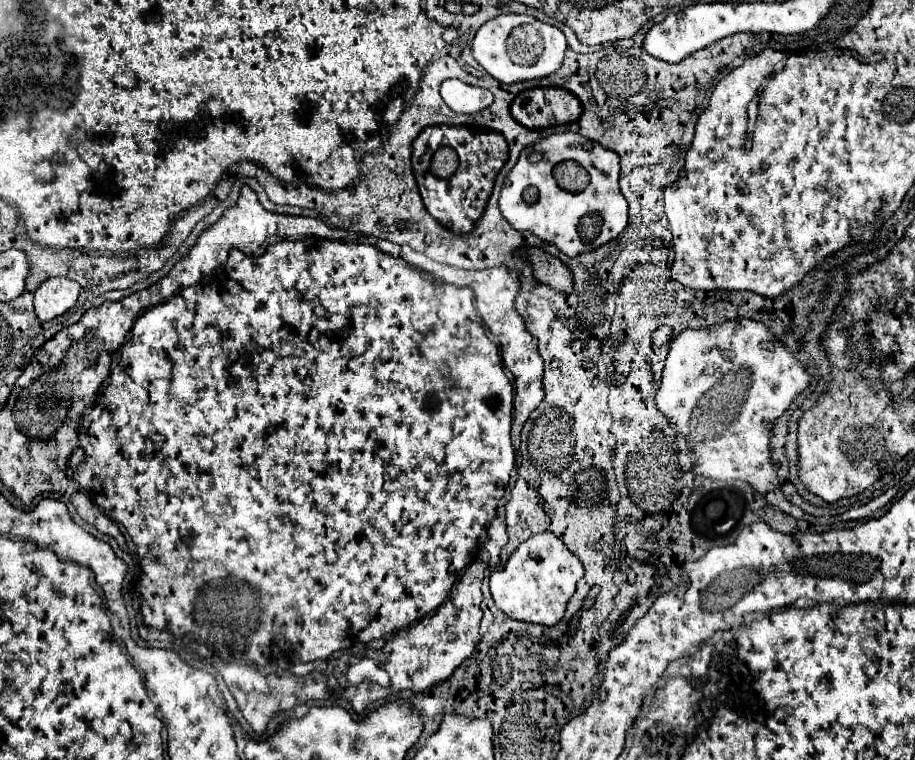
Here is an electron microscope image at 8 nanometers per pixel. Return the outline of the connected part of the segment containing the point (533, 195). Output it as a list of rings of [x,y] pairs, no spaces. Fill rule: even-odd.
[[[561,133],[549,135],[539,143],[521,151],[517,165],[509,171],[505,185],[499,195],[499,209],[505,221],[515,231],[531,231],[535,237],[553,243],[565,255],[575,257],[587,249],[597,249],[607,241],[619,237],[619,233],[627,227],[627,201],[619,191],[619,155],[611,149],[601,147],[577,133]],[[531,153],[541,153],[541,161],[531,163]]]

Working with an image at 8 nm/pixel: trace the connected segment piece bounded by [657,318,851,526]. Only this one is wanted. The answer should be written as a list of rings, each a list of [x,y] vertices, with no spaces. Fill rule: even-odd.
[[[736,318],[707,329],[685,329],[671,339],[667,365],[657,391],[657,407],[671,421],[671,427],[691,443],[697,457],[695,473],[721,481],[747,481],[767,503],[783,513],[805,519],[811,525],[831,526],[851,521],[851,510],[832,517],[814,517],[801,511],[783,495],[769,453],[771,445],[765,421],[777,421],[809,383],[811,375],[807,369],[769,333],[767,325],[749,318]]]

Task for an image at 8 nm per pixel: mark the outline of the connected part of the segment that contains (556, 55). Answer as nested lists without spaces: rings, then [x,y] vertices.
[[[499,15],[487,21],[473,39],[473,57],[477,63],[501,83],[521,83],[549,77],[563,63],[567,39],[561,29],[543,23],[531,15]]]

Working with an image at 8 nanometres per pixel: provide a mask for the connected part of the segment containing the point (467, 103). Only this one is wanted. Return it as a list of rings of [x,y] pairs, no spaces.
[[[459,79],[443,81],[441,97],[445,105],[455,113],[477,113],[493,101],[493,95],[487,89],[471,87]]]

